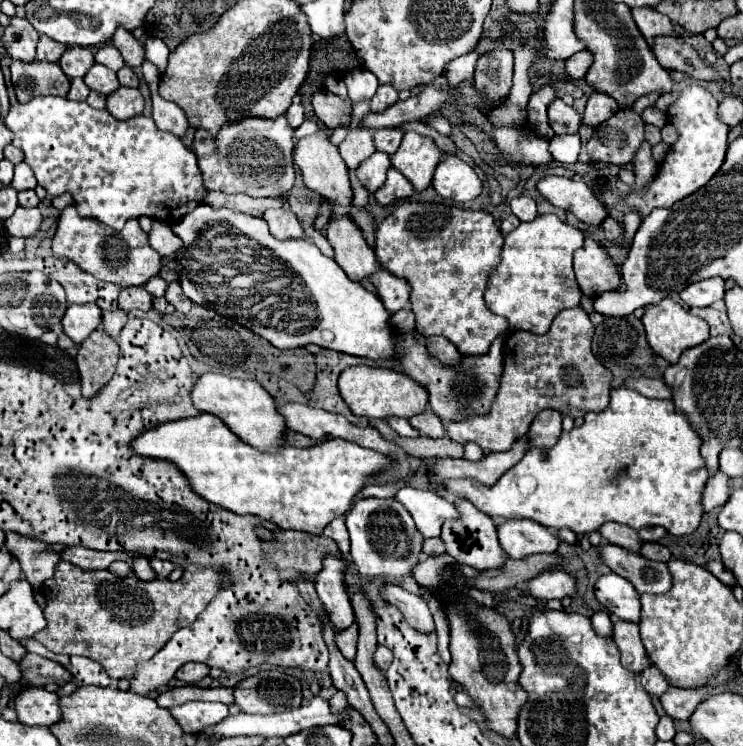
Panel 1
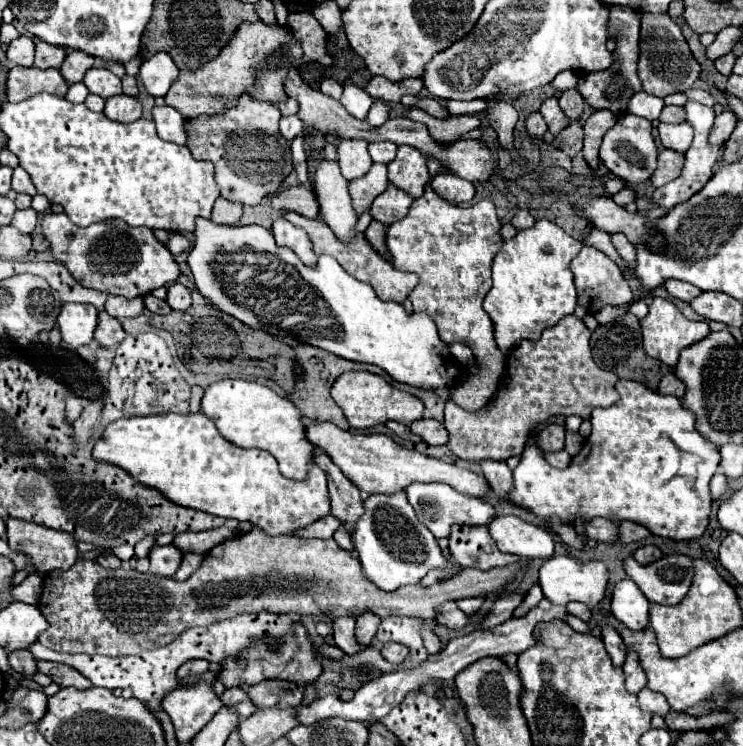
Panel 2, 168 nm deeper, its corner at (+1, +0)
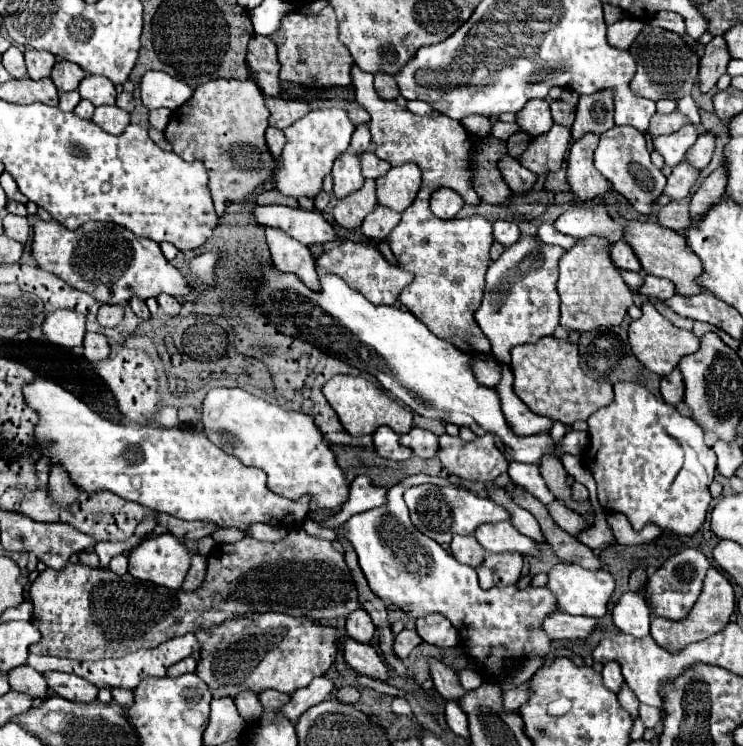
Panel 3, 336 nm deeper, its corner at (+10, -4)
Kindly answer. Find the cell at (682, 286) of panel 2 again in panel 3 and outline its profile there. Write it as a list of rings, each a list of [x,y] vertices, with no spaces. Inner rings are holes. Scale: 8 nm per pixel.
[[[644,275],[642,295],[658,297],[658,299],[670,299],[674,293],[676,293],[676,289],[668,279],[658,279],[654,275]]]

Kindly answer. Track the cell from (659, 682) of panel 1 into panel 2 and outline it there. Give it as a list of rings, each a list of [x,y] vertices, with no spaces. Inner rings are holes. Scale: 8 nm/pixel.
[[[647,687],[637,697],[639,697],[639,705],[641,705],[643,711],[649,711],[649,713],[655,713],[655,715],[661,715],[661,717],[665,717],[671,711],[665,697],[661,693],[647,689]]]

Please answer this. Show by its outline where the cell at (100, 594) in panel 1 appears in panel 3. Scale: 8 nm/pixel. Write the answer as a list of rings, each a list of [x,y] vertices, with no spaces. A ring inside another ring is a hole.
[[[304,529],[290,531],[286,539],[278,543],[258,541],[246,535],[232,545],[220,545],[220,551],[208,555],[206,579],[194,591],[174,591],[154,585],[150,581],[138,581],[130,573],[116,575],[110,569],[90,569],[82,563],[68,563],[64,569],[44,569],[30,585],[30,601],[34,605],[32,623],[40,629],[42,639],[30,647],[30,653],[68,657],[68,659],[106,659],[124,657],[130,651],[142,647],[156,647],[166,639],[192,633],[196,629],[212,629],[220,623],[248,613],[288,613],[306,617],[310,621],[328,621],[336,617],[348,617],[360,609],[354,579],[344,563],[344,555],[332,549],[330,541],[310,537]]]

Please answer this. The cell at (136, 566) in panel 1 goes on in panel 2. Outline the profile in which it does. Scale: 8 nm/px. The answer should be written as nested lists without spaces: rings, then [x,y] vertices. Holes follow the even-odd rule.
[[[149,535],[149,537],[143,537],[137,545],[135,545],[135,555],[139,557],[139,559],[145,559],[147,557],[147,553],[151,551],[151,547],[155,545],[155,535]]]

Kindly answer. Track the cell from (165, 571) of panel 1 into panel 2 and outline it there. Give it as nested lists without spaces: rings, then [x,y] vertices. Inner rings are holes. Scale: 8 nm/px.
[[[173,543],[171,545],[153,545],[153,549],[149,553],[149,561],[151,561],[149,571],[155,575],[173,577],[181,565],[181,559],[183,559],[183,553]]]

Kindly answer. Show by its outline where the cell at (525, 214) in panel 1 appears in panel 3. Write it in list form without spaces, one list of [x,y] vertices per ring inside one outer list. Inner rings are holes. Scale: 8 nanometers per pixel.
[[[494,221],[494,239],[504,247],[516,243],[520,237],[520,229],[516,221]]]

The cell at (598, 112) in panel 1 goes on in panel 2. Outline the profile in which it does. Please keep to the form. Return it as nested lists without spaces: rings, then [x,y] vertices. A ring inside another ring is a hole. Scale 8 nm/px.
[[[595,111],[587,123],[585,123],[585,143],[583,143],[583,157],[587,161],[587,165],[597,171],[599,167],[599,145],[603,135],[615,125],[617,117],[609,111]]]

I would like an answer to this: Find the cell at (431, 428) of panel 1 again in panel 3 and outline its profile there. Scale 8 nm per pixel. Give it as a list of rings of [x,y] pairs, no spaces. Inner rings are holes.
[[[412,427],[408,433],[400,435],[400,441],[402,445],[410,447],[418,457],[434,457],[436,451],[438,451],[438,437],[428,431],[428,429],[422,429],[422,427]]]

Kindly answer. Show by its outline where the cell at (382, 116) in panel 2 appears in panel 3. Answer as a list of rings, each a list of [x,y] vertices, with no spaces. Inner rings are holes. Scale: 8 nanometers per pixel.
[[[362,123],[362,125],[356,127],[356,131],[352,135],[352,141],[350,141],[350,149],[356,155],[360,155],[366,149],[370,149],[370,131],[368,131],[368,125],[366,123]]]

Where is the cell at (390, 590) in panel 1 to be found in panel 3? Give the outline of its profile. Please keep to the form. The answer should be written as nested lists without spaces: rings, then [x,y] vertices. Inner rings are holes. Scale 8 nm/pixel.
[[[430,655],[428,657],[428,667],[430,667],[430,675],[432,675],[432,681],[434,681],[434,687],[438,689],[438,693],[444,699],[458,701],[466,693],[466,689],[460,687],[458,675],[454,673],[454,669],[448,667],[448,665],[444,665],[442,659]]]

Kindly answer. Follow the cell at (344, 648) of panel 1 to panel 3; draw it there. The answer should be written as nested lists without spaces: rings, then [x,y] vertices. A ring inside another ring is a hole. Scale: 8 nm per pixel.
[[[358,609],[358,611],[350,613],[350,617],[346,619],[346,631],[348,631],[348,637],[352,637],[354,641],[370,643],[372,635],[376,633],[376,627],[374,627],[370,615],[364,609]]]

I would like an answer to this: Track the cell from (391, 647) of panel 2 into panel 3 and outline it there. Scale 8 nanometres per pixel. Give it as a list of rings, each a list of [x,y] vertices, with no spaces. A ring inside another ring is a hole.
[[[404,629],[404,631],[400,631],[400,633],[396,635],[394,645],[392,645],[392,651],[394,651],[394,655],[396,655],[398,659],[406,659],[406,657],[410,655],[410,651],[412,651],[418,643],[422,643],[420,635],[418,635],[416,631]]]

